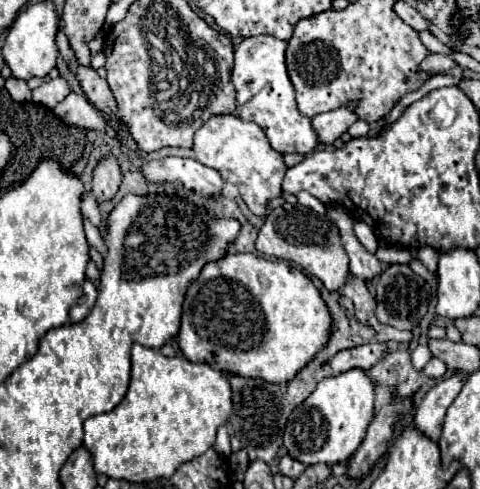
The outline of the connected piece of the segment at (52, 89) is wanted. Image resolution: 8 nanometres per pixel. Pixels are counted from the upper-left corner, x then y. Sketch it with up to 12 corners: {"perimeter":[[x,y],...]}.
{"perimeter":[[65,78],[43,82],[33,100],[63,100],[69,94]]}

